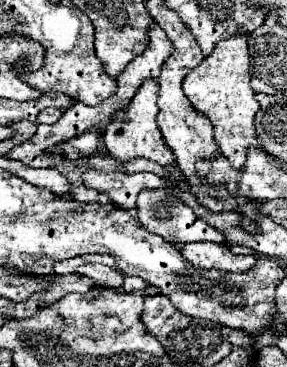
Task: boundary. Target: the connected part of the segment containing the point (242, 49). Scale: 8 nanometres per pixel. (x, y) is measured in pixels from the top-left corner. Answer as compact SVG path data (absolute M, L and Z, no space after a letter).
M232 36L216 44L212 56L204 58L200 66L196 66L184 78L184 94L196 108L196 112L204 114L212 128L214 140L220 152L230 160L232 168L242 170L246 164L246 154L250 148L264 150L258 142L258 134L254 128L254 116L258 112L258 102L254 98L254 90L250 88L250 56L248 56L248 38L246 36Z

